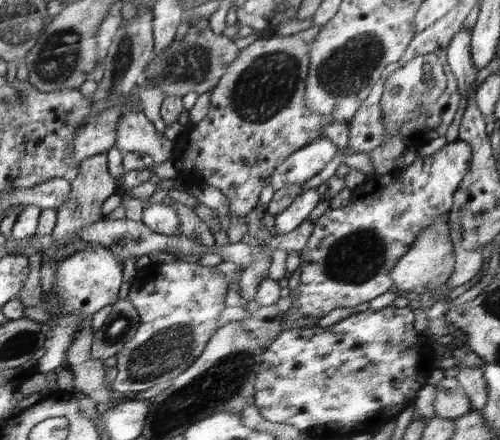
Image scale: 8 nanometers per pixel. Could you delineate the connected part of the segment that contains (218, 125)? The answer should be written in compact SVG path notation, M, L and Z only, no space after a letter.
M312 26L287 37L259 38L242 49L219 85L210 91L212 94L209 112L201 122L189 127L185 135L185 149L181 161L186 165L186 171L197 173L201 185L211 185L222 191L230 201L229 219L247 216L259 201L259 193L263 185L266 185L265 179L272 177L276 167L295 151L316 142L322 137L324 127L334 122L331 116L310 110L305 99L311 47L320 31L321 26Z

